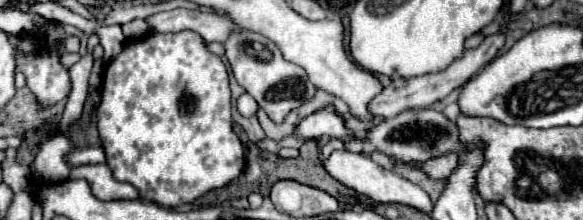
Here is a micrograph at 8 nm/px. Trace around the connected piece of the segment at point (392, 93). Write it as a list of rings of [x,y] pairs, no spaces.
[[[490,35],[484,39],[484,43],[476,49],[470,49],[464,53],[462,59],[456,59],[448,69],[440,71],[440,73],[432,73],[432,75],[420,75],[420,77],[412,77],[412,79],[396,79],[392,81],[388,87],[384,87],[370,103],[368,103],[368,111],[374,117],[394,117],[396,113],[402,113],[406,109],[422,109],[422,107],[430,107],[432,103],[444,99],[450,91],[454,91],[456,87],[464,85],[470,77],[474,77],[484,65],[488,65],[496,53],[502,49],[504,45],[504,35]]]

